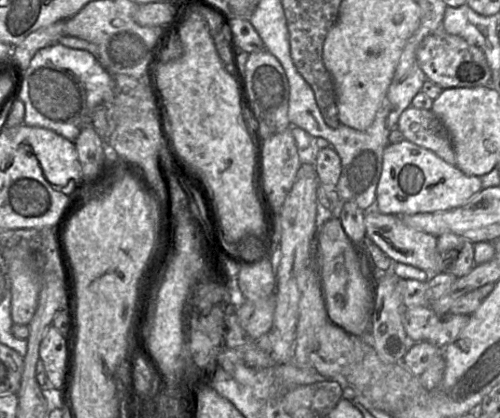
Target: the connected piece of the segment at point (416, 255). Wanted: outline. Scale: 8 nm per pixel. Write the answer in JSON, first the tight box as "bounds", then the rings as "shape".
{"bounds":[364,210,440,277],"shape":[[[366,210],[364,215],[366,236],[386,253],[393,261],[402,262],[424,270],[434,277],[440,271],[440,258],[437,252],[437,237],[405,224],[398,214],[383,214],[377,210]]]}

